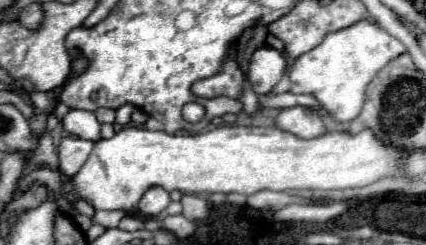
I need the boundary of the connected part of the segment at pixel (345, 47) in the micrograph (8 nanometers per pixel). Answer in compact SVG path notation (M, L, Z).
M359 20L353 26L327 34L317 48L305 52L293 62L289 70L291 92L313 94L331 118L337 122L349 122L361 112L367 84L385 64L403 52L405 46L395 36L387 34L377 22Z

